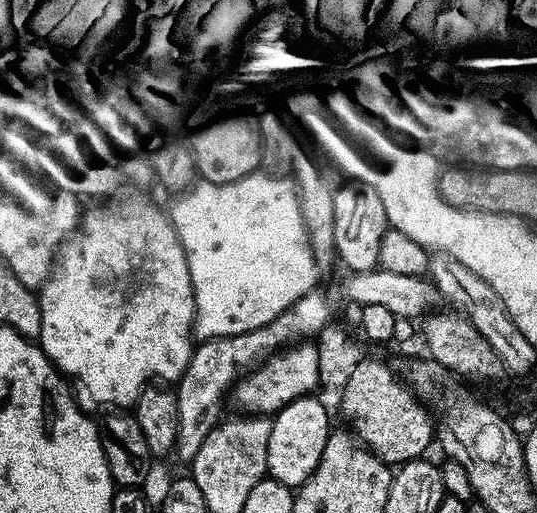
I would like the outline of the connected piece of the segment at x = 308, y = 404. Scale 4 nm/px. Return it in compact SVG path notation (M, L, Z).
M312 394L297 398L274 413L271 420L267 447L267 476L292 490L298 489L300 484L310 478L313 470L317 470L317 462L321 462L325 442L333 431L331 420L327 417L327 408L317 397L318 395Z

